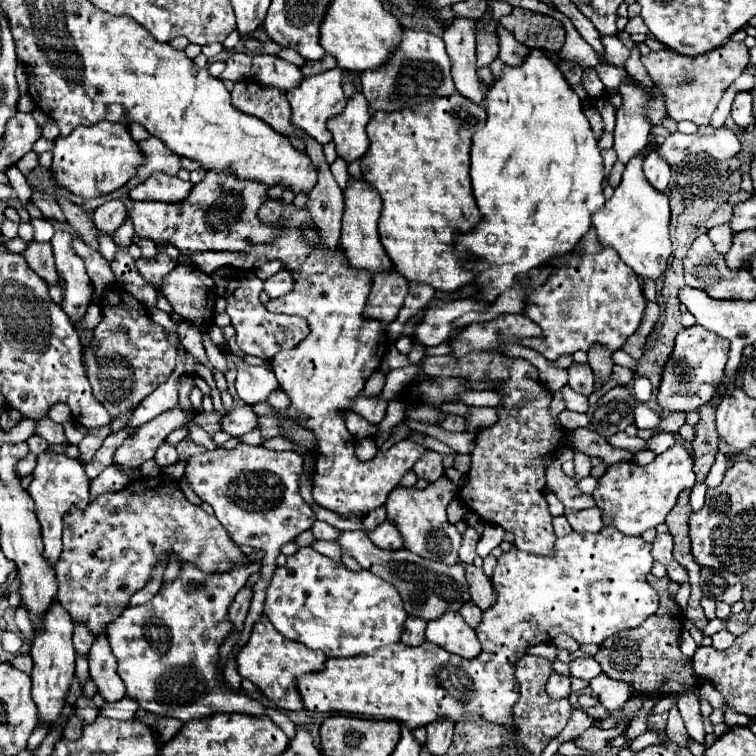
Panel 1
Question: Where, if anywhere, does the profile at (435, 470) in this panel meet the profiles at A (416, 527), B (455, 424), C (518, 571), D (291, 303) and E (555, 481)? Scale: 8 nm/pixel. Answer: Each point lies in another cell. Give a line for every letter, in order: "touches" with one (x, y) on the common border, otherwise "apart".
A: touches (435, 480)
B: apart
C: apart
D: touches (420, 458)
E: apart

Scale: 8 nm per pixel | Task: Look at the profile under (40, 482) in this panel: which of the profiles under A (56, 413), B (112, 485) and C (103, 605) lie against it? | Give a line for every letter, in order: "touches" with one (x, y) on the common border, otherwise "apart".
A: apart
B: touches (89, 490)
C: touches (63, 525)

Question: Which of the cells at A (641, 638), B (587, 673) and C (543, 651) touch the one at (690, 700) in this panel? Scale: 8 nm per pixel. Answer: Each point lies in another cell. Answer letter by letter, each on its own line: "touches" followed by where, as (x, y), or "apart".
A: touches (696, 697)
B: apart
C: apart

